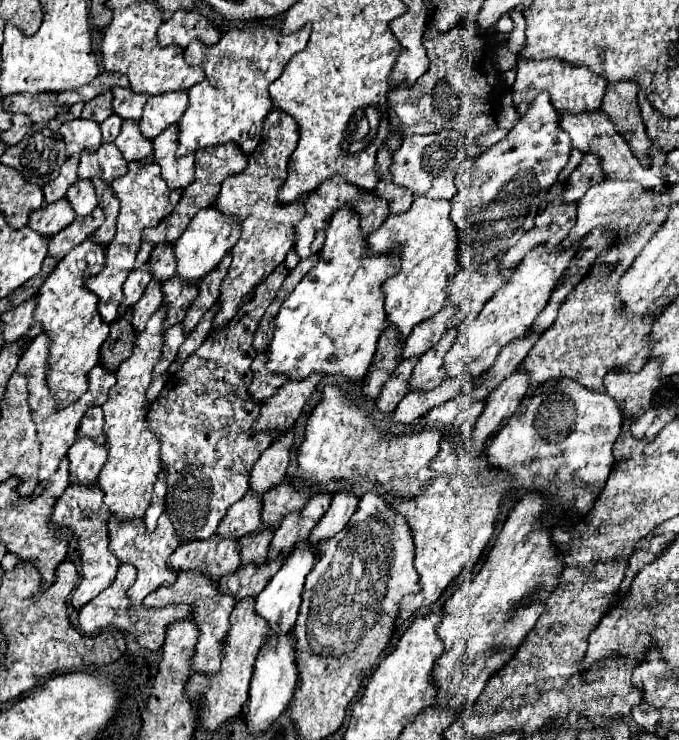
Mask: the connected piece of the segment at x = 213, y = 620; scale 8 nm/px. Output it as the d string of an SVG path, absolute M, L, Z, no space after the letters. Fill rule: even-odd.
M191 570L191 572L181 572L177 580L171 586L163 586L155 592L151 592L145 600L145 608L163 608L169 604L187 604L191 608L191 620L199 626L199 638L195 646L195 654L191 656L191 672L205 674L205 676L215 676L219 672L219 660L223 656L223 638L227 636L229 630L229 614L235 606L235 600L231 596L223 596L219 588L215 588L201 572Z

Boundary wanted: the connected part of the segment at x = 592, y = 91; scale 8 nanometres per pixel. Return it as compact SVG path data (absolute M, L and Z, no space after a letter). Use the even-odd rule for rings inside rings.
M519 60L517 66L517 80L513 84L513 104L519 114L527 112L529 102L535 100L535 96L543 90L549 92L553 108L559 112L593 112L595 108L601 108L601 100L605 94L605 80L589 72L587 68L577 68L563 64L559 60L543 60L543 62L523 62Z

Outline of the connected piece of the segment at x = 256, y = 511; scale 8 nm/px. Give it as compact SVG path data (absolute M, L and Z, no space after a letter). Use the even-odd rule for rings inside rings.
M247 492L237 504L233 504L227 516L219 522L217 538L241 538L259 528L261 496Z

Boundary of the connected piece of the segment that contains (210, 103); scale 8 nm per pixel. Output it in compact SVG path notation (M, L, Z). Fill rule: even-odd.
M245 24L223 34L221 40L213 46L205 46L199 40L193 40L193 44L185 48L183 58L187 64L203 68L205 82L189 90L189 106L177 124L177 156L227 142L237 144L247 156L253 154L261 134L249 134L249 130L253 126L261 128L263 118L273 108L267 86L275 82L283 74L287 62L305 48L309 32L309 24L289 36L283 36L279 30L263 24Z

